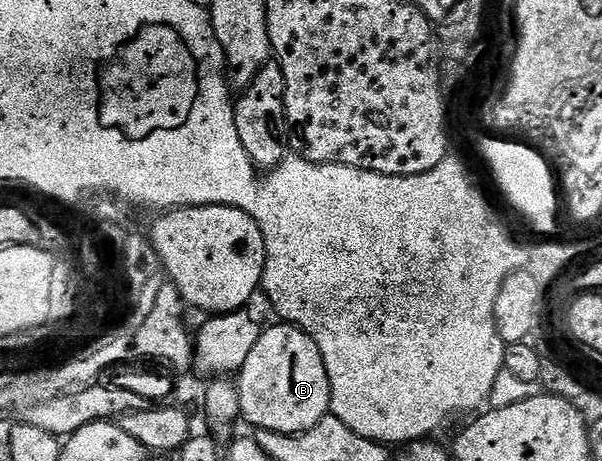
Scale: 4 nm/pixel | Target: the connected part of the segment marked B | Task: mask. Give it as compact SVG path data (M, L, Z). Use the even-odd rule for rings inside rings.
M276 325L270 330L269 327L262 329L255 348L251 348L251 356L247 356L247 364L243 364L243 368L236 375L241 418L249 421L257 430L288 434L307 432L307 428L315 428L315 424L319 424L319 420L323 420L323 416L330 413L331 384L327 380L327 368L311 336L307 336L298 326Z

